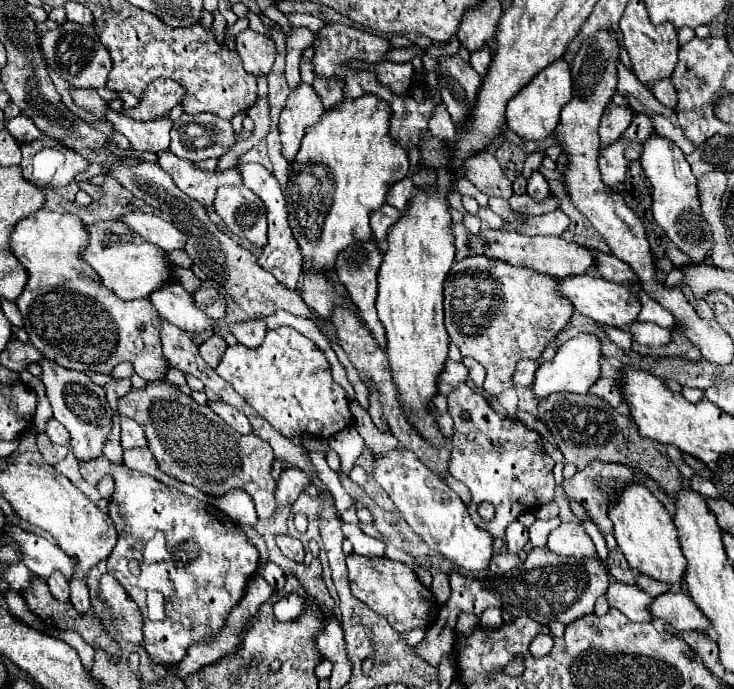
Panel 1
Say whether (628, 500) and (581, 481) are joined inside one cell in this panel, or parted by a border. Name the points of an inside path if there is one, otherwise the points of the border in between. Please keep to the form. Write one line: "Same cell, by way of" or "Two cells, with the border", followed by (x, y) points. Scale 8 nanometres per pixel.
Two cells, with the border (613, 524), (608, 510), (615, 502), (615, 497), (619, 496), (619, 493), (621, 493), (623, 487), (626, 487), (626, 484), (644, 482)

